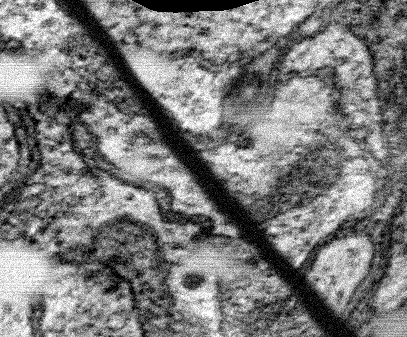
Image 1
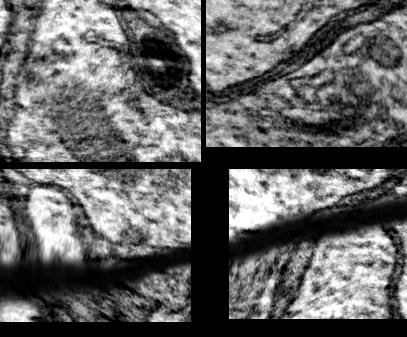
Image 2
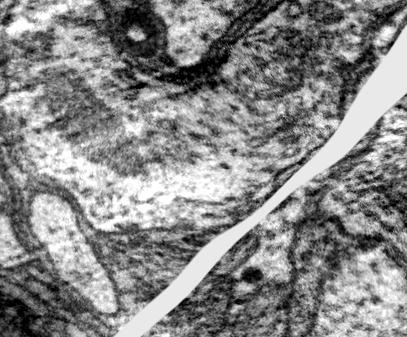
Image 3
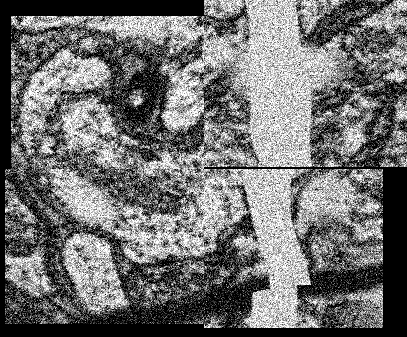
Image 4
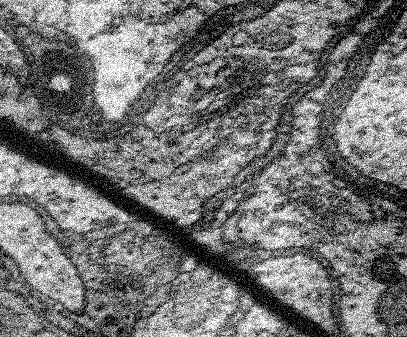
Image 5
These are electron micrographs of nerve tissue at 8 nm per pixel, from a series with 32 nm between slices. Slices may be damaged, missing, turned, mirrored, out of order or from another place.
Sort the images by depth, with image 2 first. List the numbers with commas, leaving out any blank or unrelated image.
2, 5, 3, 4, 1

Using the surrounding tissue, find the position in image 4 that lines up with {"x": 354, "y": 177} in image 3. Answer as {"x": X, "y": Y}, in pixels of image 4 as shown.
{"x": 351, "y": 184}

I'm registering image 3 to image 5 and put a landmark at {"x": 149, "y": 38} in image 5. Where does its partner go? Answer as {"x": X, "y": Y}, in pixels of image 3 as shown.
{"x": 208, "y": 11}

